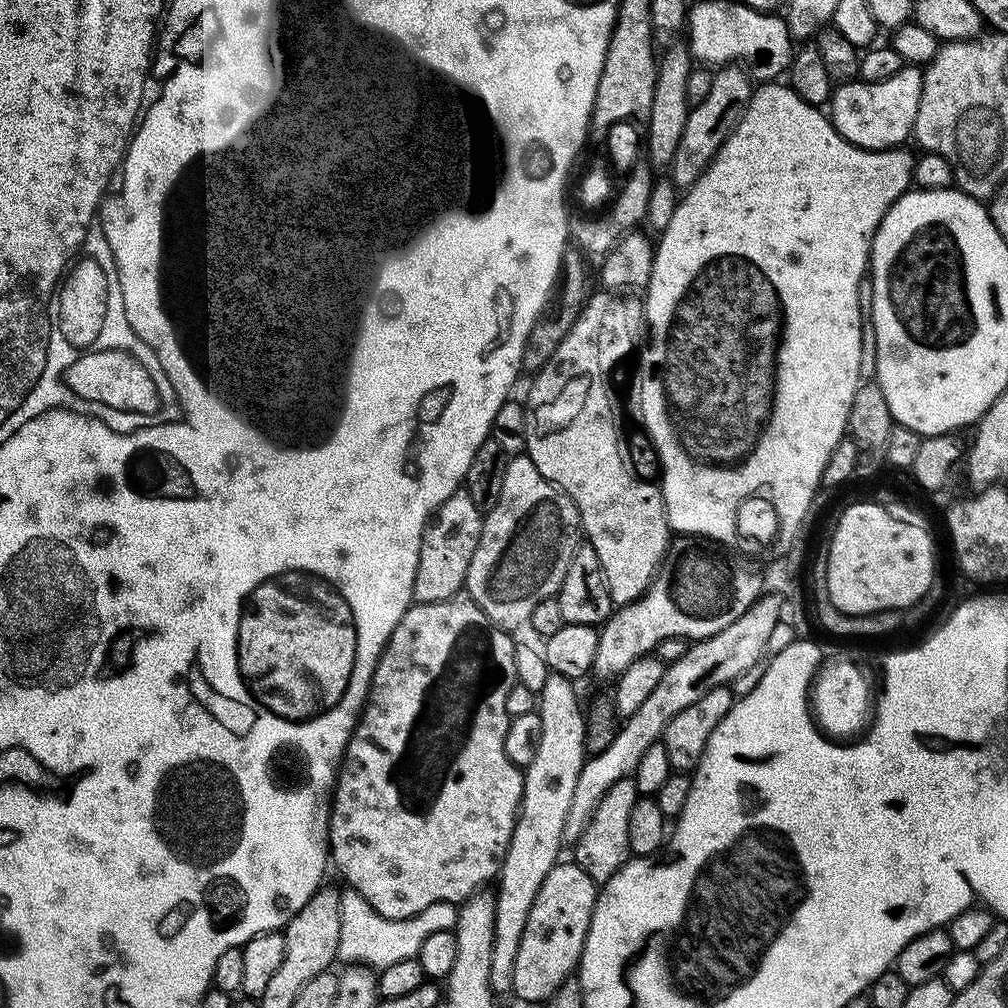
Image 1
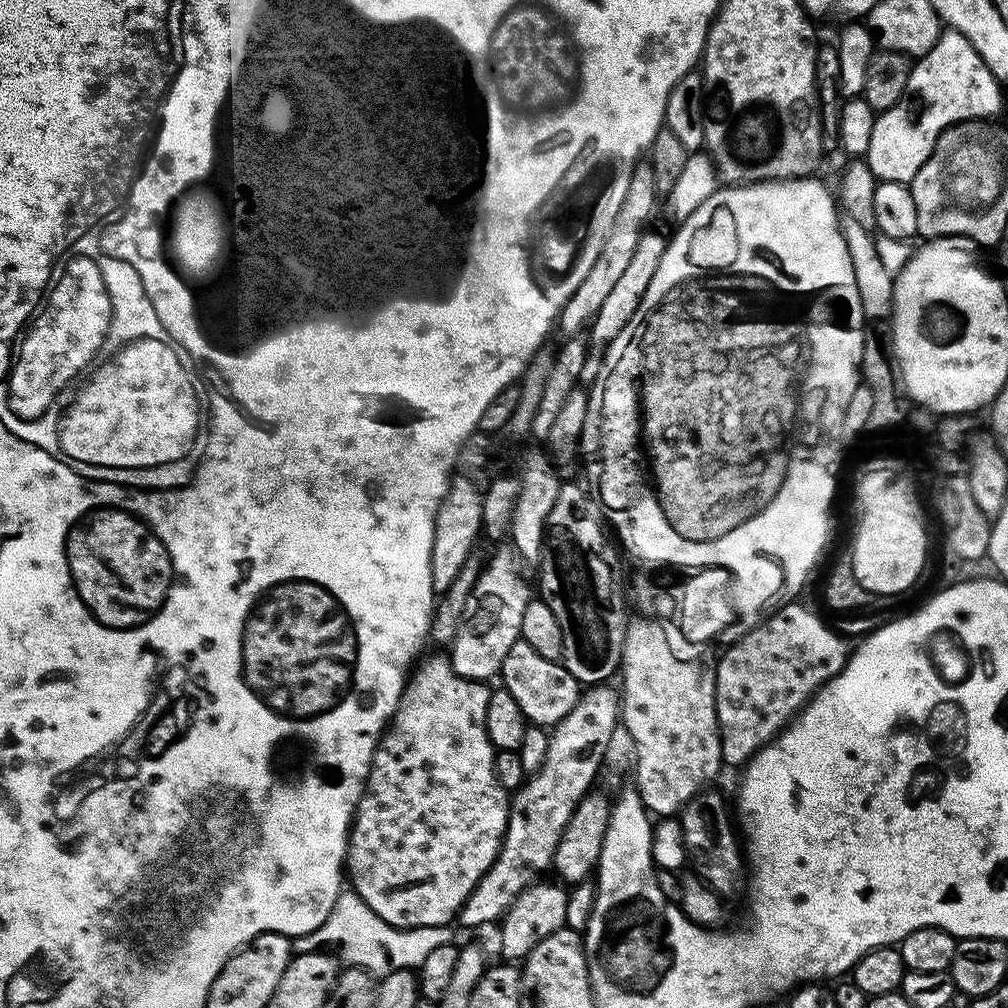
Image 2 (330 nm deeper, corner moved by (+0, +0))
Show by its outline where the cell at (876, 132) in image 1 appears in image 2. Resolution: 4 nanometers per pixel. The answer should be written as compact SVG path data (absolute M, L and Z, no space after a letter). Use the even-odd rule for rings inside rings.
M953 30L941 31L936 37L934 46L926 55L913 63L912 73L906 82L906 90L902 98L893 108L879 113L874 122L874 130L870 134L870 146L866 153L866 163L877 181L898 182L908 184L922 170L926 158L936 145L936 139L950 127L962 120L982 120L996 118L1000 112L1000 88L997 78L990 72L979 56L978 51L962 33Z

